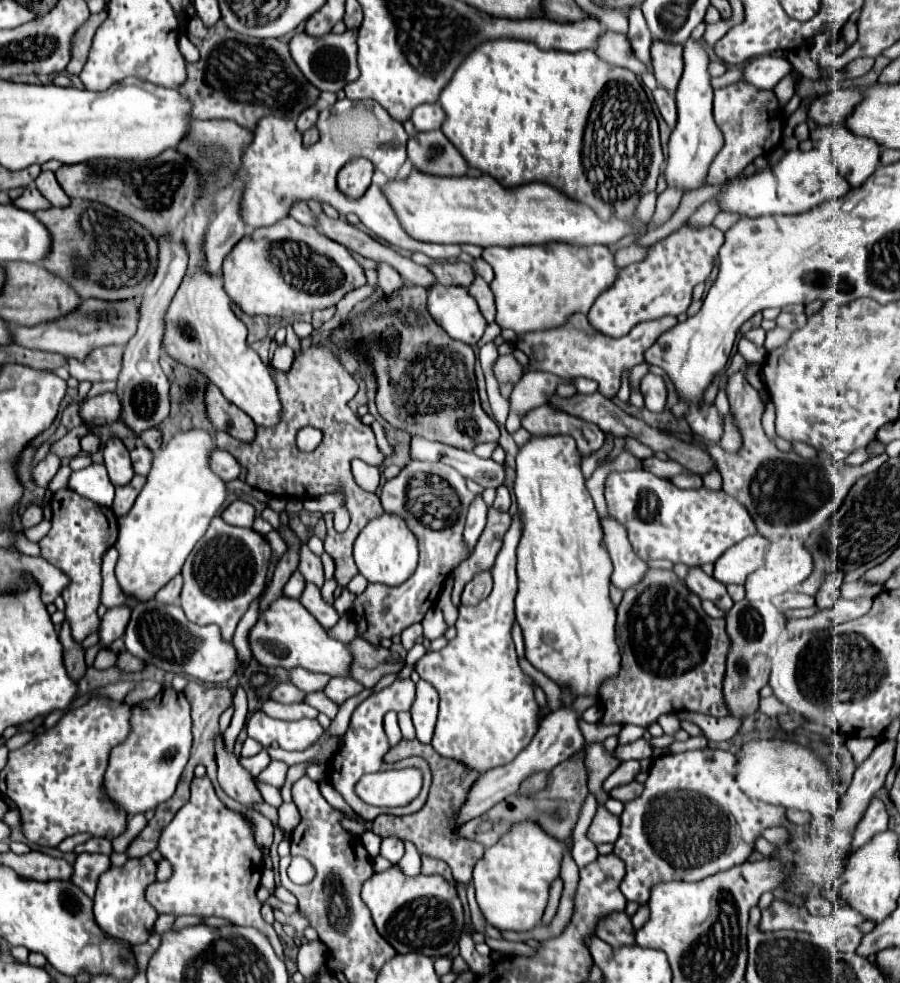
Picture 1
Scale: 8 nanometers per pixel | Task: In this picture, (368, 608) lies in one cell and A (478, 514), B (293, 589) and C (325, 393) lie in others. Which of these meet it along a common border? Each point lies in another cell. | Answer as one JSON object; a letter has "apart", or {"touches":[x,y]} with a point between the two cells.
{"A":{"touches":[464,525]},"B":"apart","C":{"touches":[381,504]}}

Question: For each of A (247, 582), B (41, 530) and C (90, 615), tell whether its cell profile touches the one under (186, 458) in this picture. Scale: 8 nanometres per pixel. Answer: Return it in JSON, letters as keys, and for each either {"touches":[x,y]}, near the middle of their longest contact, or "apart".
{"A":{"touches":[197,542]},"B":"apart","C":{"touches":[117,531]}}

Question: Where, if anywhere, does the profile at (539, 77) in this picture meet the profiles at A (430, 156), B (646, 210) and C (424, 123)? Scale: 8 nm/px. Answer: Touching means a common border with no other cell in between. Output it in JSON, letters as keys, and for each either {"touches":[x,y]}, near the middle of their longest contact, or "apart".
{"A":{"touches":[455,147]},"B":{"touches":[641,198]},"C":{"touches":[443,113]}}

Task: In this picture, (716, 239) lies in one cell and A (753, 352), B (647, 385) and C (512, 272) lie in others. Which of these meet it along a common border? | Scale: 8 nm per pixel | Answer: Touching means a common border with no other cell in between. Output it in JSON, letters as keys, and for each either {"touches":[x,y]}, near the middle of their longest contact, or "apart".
{"A":"apart","B":"apart","C":{"touches":[605,290]}}

